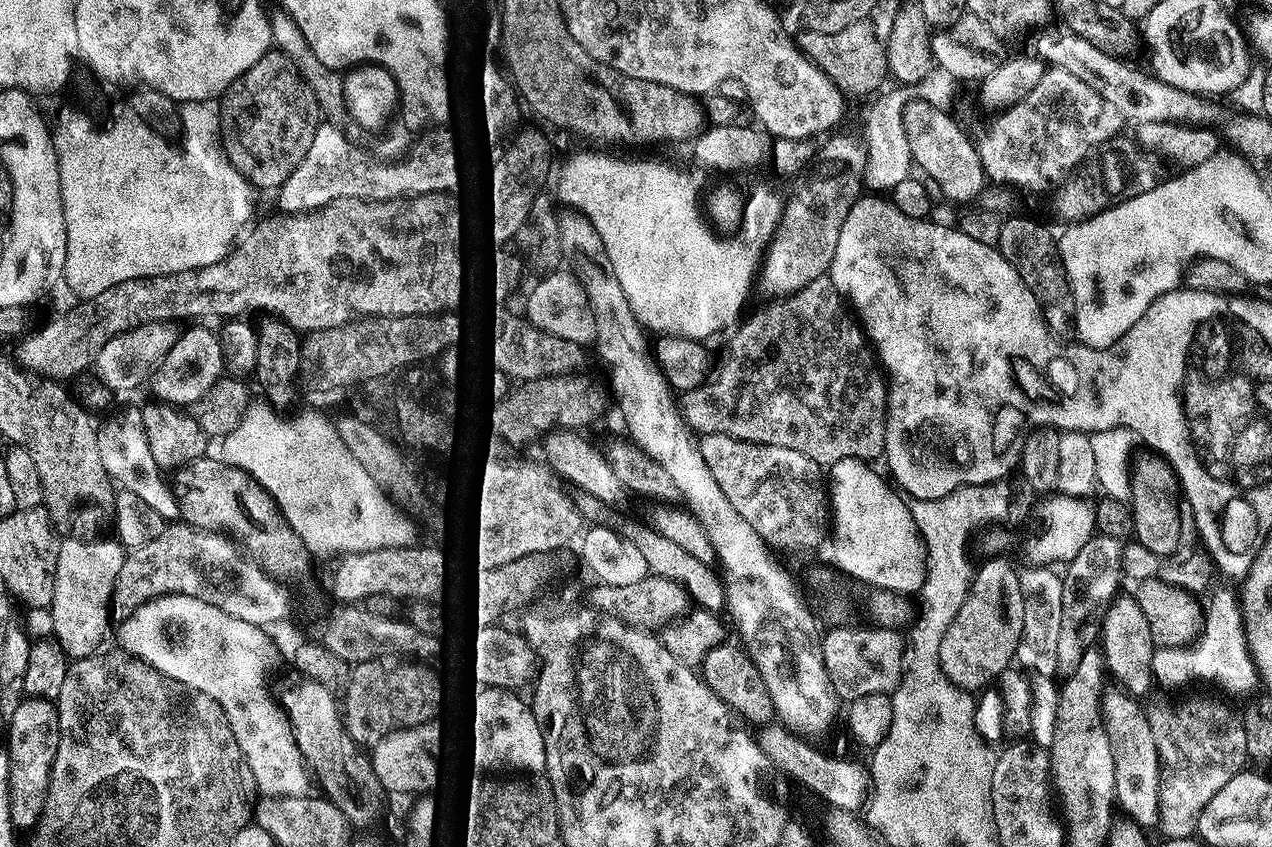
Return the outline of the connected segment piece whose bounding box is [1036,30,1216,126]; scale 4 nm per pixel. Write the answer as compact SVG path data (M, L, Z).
M1044 30L1039 33L1036 40L1038 55L1049 65L1062 68L1066 72L1073 72L1081 76L1087 84L1098 85L1102 98L1114 105L1125 121L1136 124L1149 124L1150 122L1167 122L1167 124L1194 124L1208 126L1216 116L1216 108L1211 99L1205 98L1195 92L1178 90L1166 82L1156 79L1147 71L1134 72L1128 65L1122 64L1115 55L1109 55L1090 46L1073 32L1059 30L1052 33Z

